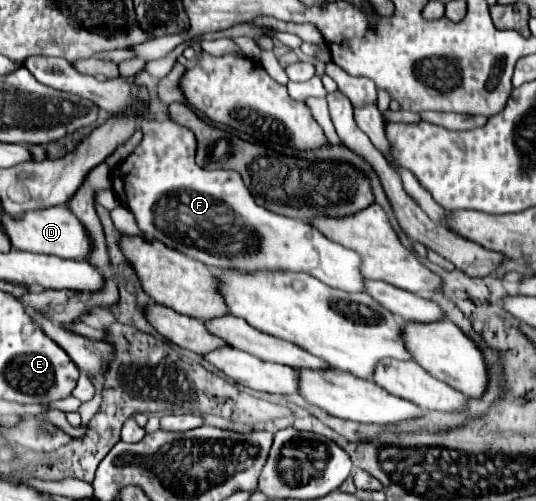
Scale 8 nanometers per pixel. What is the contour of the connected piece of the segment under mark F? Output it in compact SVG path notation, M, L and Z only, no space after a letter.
M146 119L146 121L142 121L142 131L144 131L144 137L142 137L140 145L138 145L120 165L116 165L116 167L112 169L112 191L116 193L118 199L124 199L124 201L126 201L126 207L134 213L136 225L140 227L140 231L142 231L146 237L158 239L158 241L166 243L168 247L178 249L180 253L184 253L184 255L188 255L188 257L192 257L192 259L196 259L196 261L202 261L202 263L208 265L208 267L218 267L218 269L242 269L242 271L256 271L256 269L302 271L302 273L308 273L308 275L316 277L318 281L322 281L322 283L326 283L326 285L330 285L330 287L342 289L342 291L364 291L364 277L360 275L360 269L358 269L360 257L358 257L354 251L350 251L350 249L346 249L346 247L342 247L342 245L338 245L338 243L334 243L334 241L330 241L330 239L326 239L318 229L310 227L308 223L304 223L304 221L300 221L300 219L282 217L282 215L276 215L276 213L272 213L272 211L260 207L260 205L252 199L250 191L246 189L246 185L242 183L242 177L240 177L236 171L206 171L206 169L198 167L198 165L194 163L196 139L194 139L192 131L188 131L188 129L182 127L182 125L172 123L172 121L168 121L168 119L166 119L166 121L148 121L148 119Z

